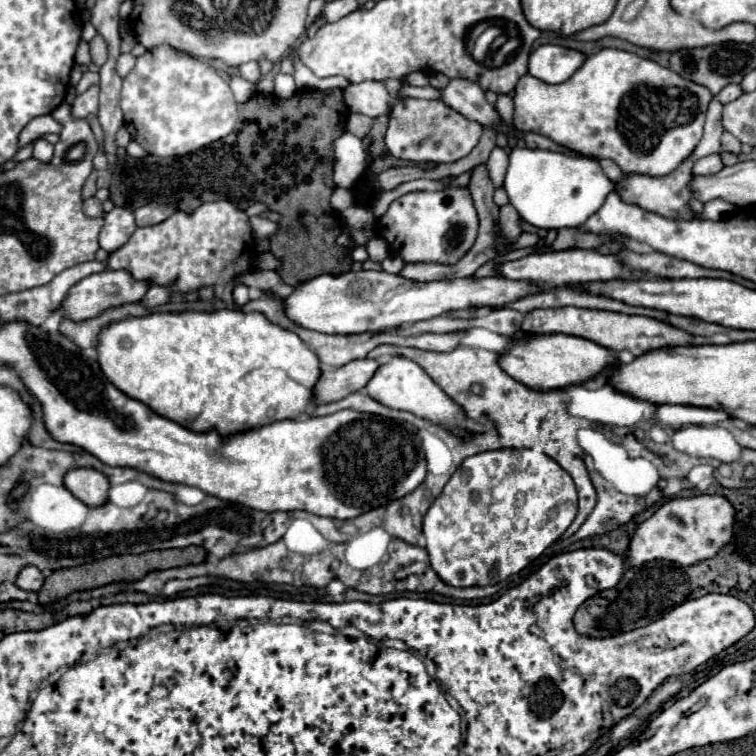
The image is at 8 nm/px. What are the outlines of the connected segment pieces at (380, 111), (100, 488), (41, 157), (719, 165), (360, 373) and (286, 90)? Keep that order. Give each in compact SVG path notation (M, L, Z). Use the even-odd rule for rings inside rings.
M363 81L351 83L343 89L345 103L353 113L379 117L389 113L389 93L381 81Z
M75 467L73 471L69 471L69 475L65 475L63 485L89 507L97 507L97 505L103 505L107 501L109 481L97 469Z
M35 139L33 141L33 157L37 159L37 161L51 161L51 157L53 157L53 145L47 141L47 139Z
M713 153L713 155L707 155L707 157L701 157L697 159L697 163L693 163L693 173L695 175L713 175L717 171L721 171L725 165L721 161L721 155L719 153Z
M359 359L351 361L343 367L337 367L333 371L321 373L313 397L315 403L333 403L337 399L343 399L345 395L351 395L367 385L367 381L377 371L379 361L375 359Z
M275 73L273 79L273 93L279 99L289 99L289 95L293 95L297 91L297 85L293 81L293 75L285 75L285 73Z

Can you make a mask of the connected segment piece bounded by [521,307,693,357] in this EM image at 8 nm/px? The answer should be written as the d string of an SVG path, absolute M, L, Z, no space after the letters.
M561 307L561 309L533 309L525 315L521 329L529 335L541 335L541 333L565 333L589 339L613 353L629 351L631 355L639 357L641 353L661 349L661 347L673 347L673 345L693 345L693 335L675 329L663 321L641 317L641 315L625 315L625 313L613 313L613 311L597 311L597 309L579 309L579 307Z

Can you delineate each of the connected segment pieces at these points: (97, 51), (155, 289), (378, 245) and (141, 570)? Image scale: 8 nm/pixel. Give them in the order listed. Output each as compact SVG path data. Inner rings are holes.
M95 35L89 41L89 47L91 47L91 59L93 59L93 63L97 67L101 67L107 61L107 43L105 43L105 39L101 39L101 35Z
M151 285L151 289L147 291L143 303L149 305L149 307L157 307L157 305L163 305L169 301L169 289L165 285Z
M373 235L369 241L367 241L367 251L369 251L369 257L373 261L383 261L387 255L389 255L389 243L381 237L381 235Z
M183 547L183 549L165 549L165 551L147 551L141 555L113 555L109 559L99 559L97 563L85 563L81 567L65 567L65 569L57 569L53 571L39 595L39 603L41 605L49 605L55 599L61 599L65 595L69 595L71 591L85 591L85 589L95 589L113 581L137 581L141 577L145 577L149 571L159 571L159 569L171 569L171 567L183 567L183 565L191 565L191 563L201 563L205 561L205 549L203 547Z

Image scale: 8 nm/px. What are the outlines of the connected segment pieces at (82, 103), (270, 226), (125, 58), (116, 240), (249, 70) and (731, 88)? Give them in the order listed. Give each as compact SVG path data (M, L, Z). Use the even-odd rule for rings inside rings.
M89 87L85 93L77 95L75 103L71 105L73 115L75 115L75 117L85 119L89 113L97 113L97 97L99 97L97 87Z
M249 217L249 223L253 227L253 235L255 237L271 237L277 231L277 223L269 221L269 219L261 219L261 217Z
M121 53L117 59L117 73L125 77L135 67L135 57L131 53Z
M113 207L109 213L105 213L105 227L101 229L99 245L107 253L113 253L129 241L129 235L133 235L135 229L137 223L133 211L125 207Z
M249 61L249 63L243 63L239 65L239 73L243 79L247 81L255 81L259 77L259 65L255 61Z
M731 83L731 85L727 85L715 99L717 101L721 101L721 103L731 103L731 101L735 101L739 95L743 93L743 89L741 89L741 85L737 85L737 83Z

